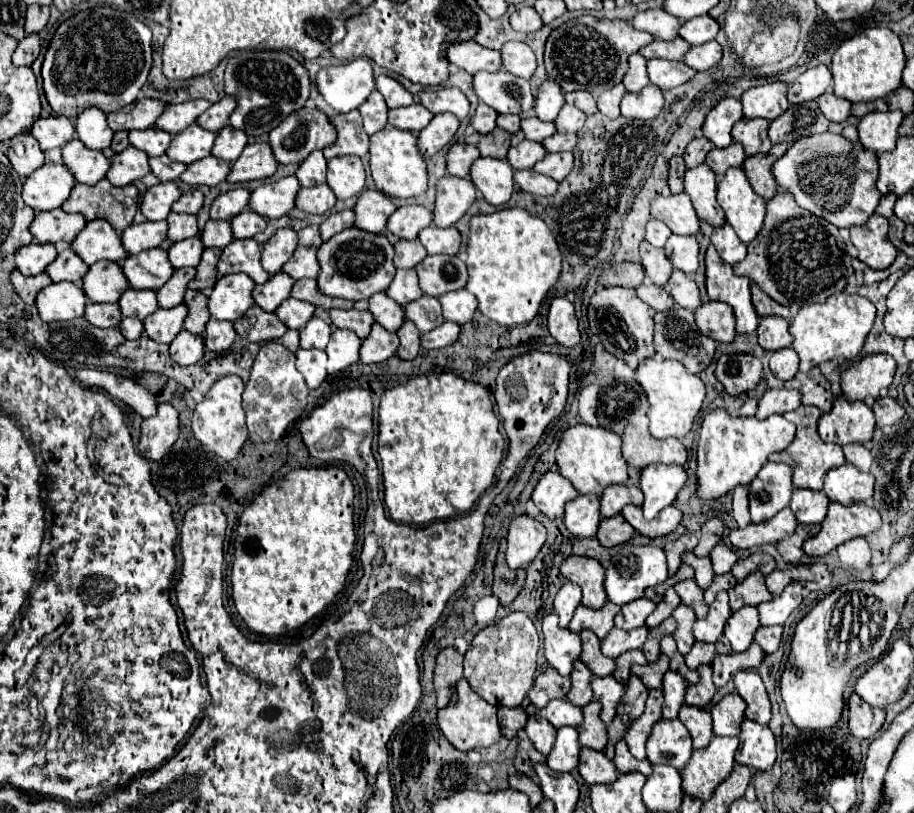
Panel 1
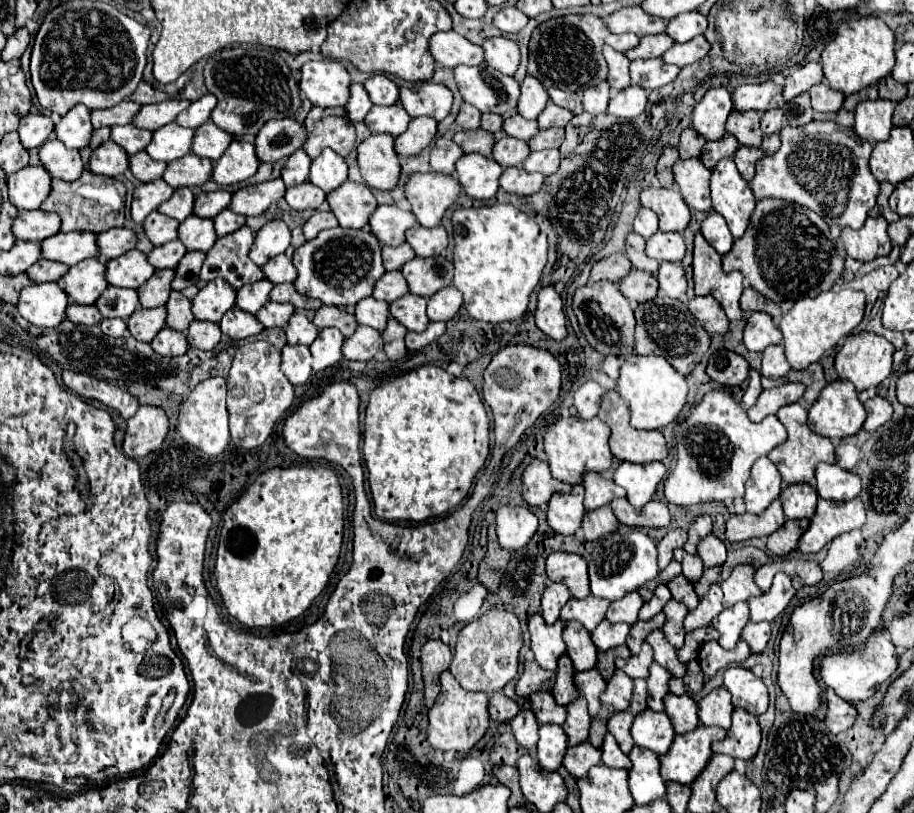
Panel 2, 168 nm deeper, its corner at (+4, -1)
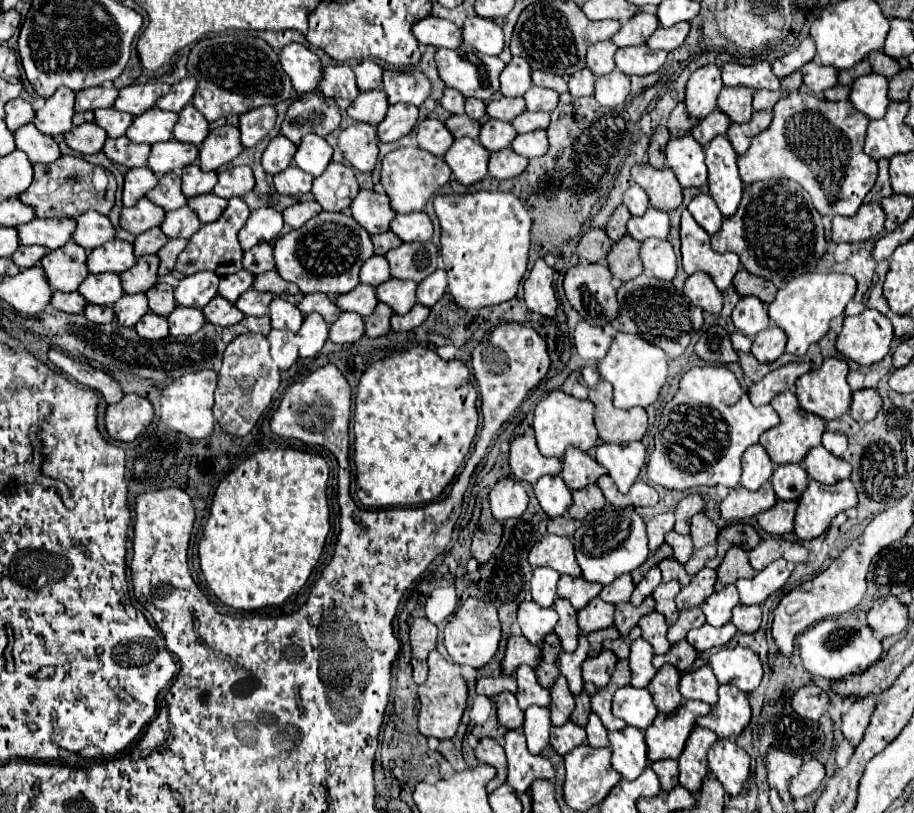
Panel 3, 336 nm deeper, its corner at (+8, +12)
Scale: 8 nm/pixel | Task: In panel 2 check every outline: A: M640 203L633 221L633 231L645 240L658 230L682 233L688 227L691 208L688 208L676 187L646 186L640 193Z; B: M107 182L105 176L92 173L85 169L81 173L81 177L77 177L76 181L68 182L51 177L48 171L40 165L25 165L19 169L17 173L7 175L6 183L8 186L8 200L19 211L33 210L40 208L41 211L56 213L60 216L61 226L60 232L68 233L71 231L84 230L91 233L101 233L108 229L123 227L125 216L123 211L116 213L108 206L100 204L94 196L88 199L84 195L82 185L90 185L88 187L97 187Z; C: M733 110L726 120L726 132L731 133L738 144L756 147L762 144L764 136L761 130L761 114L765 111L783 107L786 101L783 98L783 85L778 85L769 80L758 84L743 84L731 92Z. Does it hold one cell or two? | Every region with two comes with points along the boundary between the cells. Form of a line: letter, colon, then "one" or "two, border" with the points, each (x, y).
A: two, border (641, 206), (647, 206), (655, 214), (659, 229)
B: two, border (53, 178), (50, 181), (50, 191), (39, 205), (40, 207)
C: two, border (733, 110), (753, 109), (761, 113)

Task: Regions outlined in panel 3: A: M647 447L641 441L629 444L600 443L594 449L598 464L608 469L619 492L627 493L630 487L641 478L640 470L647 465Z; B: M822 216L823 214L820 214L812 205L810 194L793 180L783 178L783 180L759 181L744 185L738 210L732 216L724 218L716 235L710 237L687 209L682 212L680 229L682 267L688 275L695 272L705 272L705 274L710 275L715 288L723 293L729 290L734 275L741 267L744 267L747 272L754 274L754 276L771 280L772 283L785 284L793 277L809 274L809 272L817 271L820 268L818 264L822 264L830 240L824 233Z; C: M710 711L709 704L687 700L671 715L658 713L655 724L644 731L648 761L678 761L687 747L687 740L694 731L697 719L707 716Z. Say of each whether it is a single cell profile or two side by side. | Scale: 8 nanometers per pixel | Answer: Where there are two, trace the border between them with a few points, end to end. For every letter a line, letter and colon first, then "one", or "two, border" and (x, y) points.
A: one
B: two, border (711, 237), (710, 245), (716, 251), (719, 253), (733, 252), (739, 259), (741, 266)
C: one

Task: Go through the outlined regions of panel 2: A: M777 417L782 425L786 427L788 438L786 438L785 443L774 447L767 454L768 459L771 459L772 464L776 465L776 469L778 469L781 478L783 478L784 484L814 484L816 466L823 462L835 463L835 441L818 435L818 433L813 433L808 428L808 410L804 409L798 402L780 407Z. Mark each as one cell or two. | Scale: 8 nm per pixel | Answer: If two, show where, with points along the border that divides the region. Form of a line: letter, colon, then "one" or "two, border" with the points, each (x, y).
A: one

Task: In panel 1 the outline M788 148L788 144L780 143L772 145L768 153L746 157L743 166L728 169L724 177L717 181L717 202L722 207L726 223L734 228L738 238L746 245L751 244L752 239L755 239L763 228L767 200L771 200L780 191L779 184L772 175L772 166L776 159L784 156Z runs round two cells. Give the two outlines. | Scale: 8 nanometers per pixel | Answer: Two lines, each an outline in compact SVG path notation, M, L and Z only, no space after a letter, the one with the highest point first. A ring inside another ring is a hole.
M786 143L772 145L770 152L746 157L743 166L741 166L749 184L764 200L771 200L780 191L779 184L776 183L776 178L772 175L772 166L776 159L784 156L788 148L789 145Z
M730 168L723 178L717 181L717 202L722 207L725 215L726 223L732 226L736 234L744 244L751 244L752 239L755 239L763 228L766 217L766 202L762 196L754 191L752 185L749 184L748 178L744 170L739 168Z

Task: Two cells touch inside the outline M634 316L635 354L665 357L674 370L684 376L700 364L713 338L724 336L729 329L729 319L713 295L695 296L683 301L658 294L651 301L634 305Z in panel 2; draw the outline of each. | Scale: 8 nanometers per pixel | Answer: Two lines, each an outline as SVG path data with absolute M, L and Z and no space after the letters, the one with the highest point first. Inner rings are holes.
M658 294L651 301L634 305L634 316L635 354L655 354L665 357L681 375L687 376L692 373L713 343L713 337L705 331L700 321L692 316L686 301Z
M713 295L695 296L686 301L686 304L692 316L700 321L710 336L716 338L728 332L729 319Z

